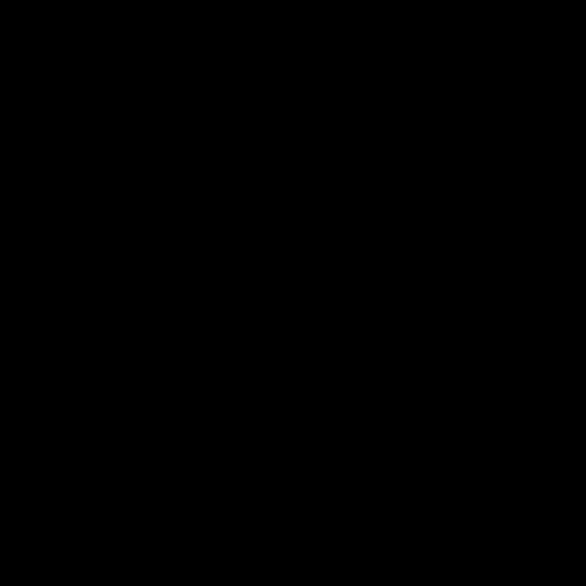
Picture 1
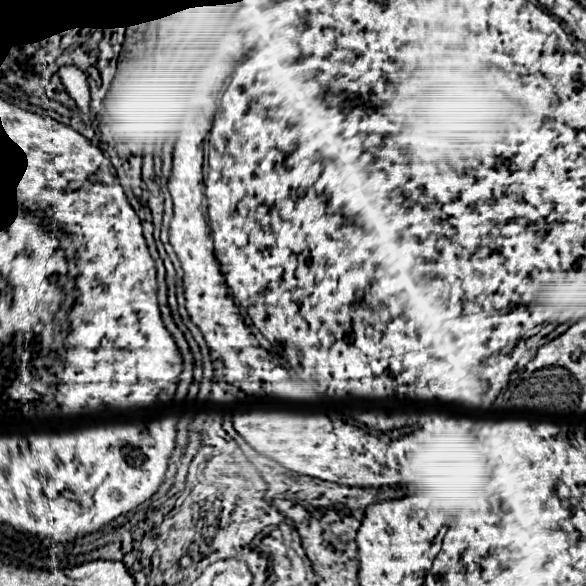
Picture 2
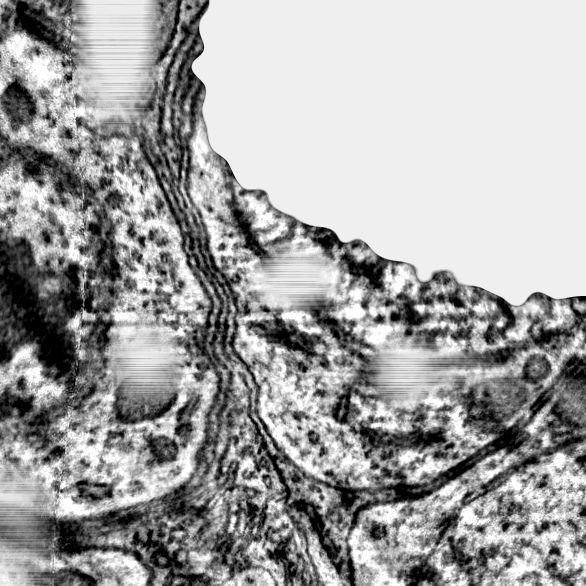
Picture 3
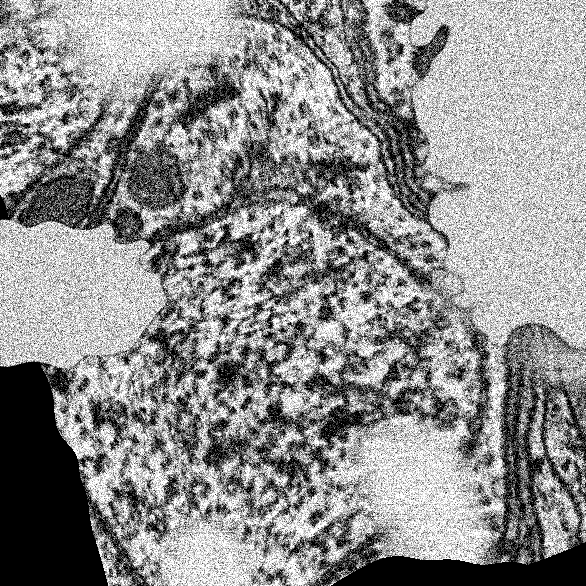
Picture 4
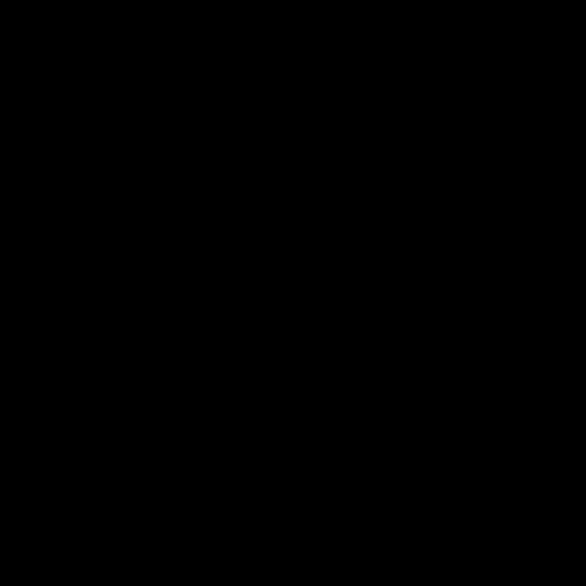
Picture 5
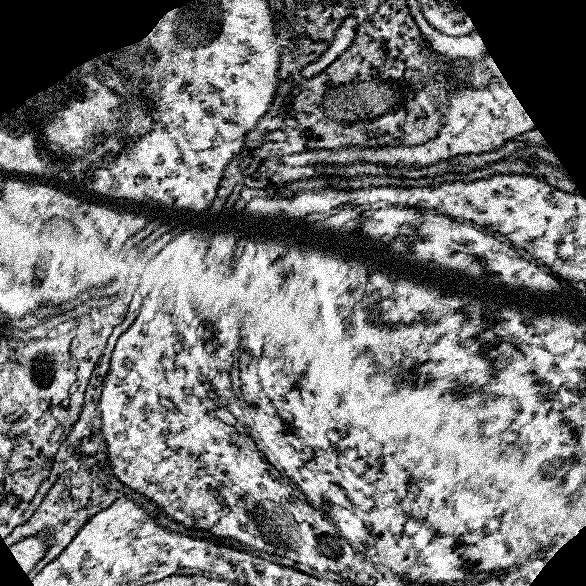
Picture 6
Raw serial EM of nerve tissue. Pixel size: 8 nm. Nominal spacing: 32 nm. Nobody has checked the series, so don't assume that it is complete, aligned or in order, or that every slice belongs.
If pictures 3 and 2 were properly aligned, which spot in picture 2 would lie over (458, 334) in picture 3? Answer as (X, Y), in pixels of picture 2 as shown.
(430, 385)

